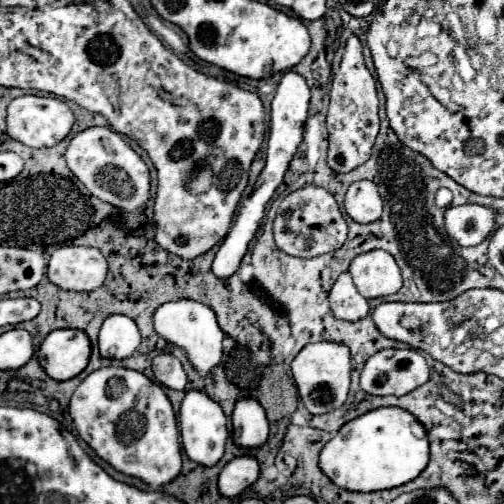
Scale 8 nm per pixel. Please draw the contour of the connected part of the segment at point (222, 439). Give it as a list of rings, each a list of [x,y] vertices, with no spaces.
[[[190,390],[190,392],[186,392],[186,398],[182,400],[178,420],[180,420],[182,446],[184,446],[188,460],[194,460],[196,464],[202,464],[206,468],[218,464],[222,454],[224,454],[224,444],[228,440],[226,416],[224,416],[220,404],[214,402],[212,398],[208,398],[206,394],[202,394],[202,392]]]

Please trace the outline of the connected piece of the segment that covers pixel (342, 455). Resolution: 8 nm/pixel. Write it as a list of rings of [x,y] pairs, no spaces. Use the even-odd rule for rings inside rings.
[[[376,408],[350,422],[320,452],[320,470],[350,492],[378,492],[402,486],[420,476],[428,464],[428,438],[424,426],[402,408]]]

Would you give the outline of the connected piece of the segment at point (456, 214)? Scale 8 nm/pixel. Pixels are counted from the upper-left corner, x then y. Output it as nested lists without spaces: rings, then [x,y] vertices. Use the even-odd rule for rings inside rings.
[[[480,204],[446,208],[446,232],[460,246],[476,246],[494,230],[494,210]]]

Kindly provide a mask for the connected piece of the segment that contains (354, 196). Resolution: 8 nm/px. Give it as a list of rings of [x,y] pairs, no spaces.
[[[370,180],[354,182],[346,192],[344,208],[346,214],[358,224],[376,222],[382,216],[382,198],[376,184]]]

